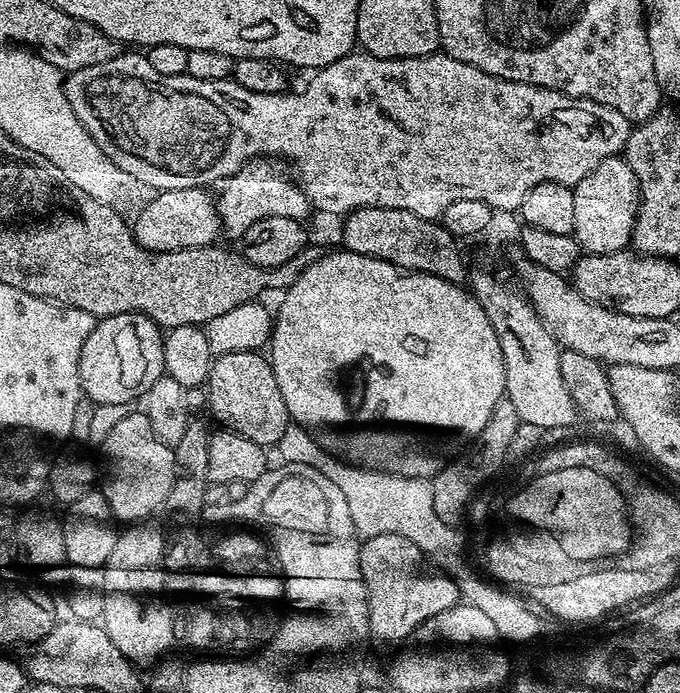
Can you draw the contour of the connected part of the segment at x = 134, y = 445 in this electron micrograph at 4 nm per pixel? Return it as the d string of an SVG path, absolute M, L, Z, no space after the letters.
M132 410L110 430L102 445L108 477L103 477L102 491L117 521L144 522L151 512L165 507L173 479L173 449L158 440L143 411Z

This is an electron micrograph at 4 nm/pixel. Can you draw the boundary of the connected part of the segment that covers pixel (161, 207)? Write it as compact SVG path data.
M183 187L182 190L159 191L157 196L136 218L131 230L144 249L172 252L176 249L209 247L220 234L219 211L215 199L203 187Z

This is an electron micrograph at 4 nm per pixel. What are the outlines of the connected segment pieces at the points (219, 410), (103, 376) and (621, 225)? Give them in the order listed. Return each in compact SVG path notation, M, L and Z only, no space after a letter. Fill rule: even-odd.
M259 351L227 352L215 357L206 381L206 408L212 411L217 425L242 434L242 438L250 438L250 442L276 446L282 434L286 434L290 417L272 365L260 355Z
M141 312L97 319L94 330L90 330L90 338L86 338L86 346L82 346L80 387L93 405L131 405L132 400L139 401L150 390L164 371L162 329Z
M611 156L603 160L582 182L573 188L574 230L572 235L585 253L593 256L623 252L629 247L632 230L636 225L636 211L640 208L640 187L634 170L627 160Z

